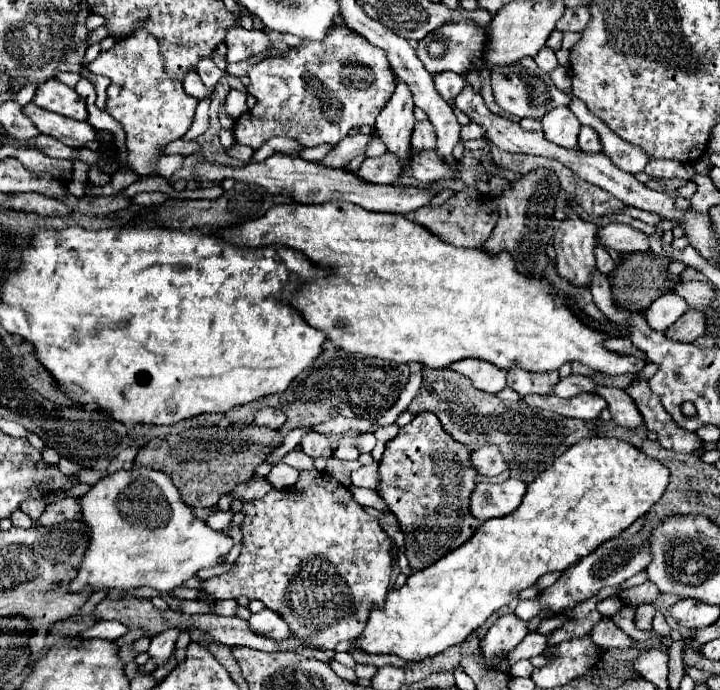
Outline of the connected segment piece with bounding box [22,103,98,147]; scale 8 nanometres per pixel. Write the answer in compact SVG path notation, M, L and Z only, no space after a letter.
M34 103L24 105L22 111L26 117L30 117L34 127L42 135L50 135L68 147L86 147L86 143L96 139L96 135L98 135L98 131L92 129L86 121L74 121L64 115L44 111L44 109L36 107Z

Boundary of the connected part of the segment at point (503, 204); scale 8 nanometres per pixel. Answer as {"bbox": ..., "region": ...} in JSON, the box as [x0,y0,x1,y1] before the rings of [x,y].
{"bbox":[484,169,560,279],"region":[[[538,169],[528,175],[520,175],[516,183],[512,183],[512,189],[504,191],[498,197],[498,209],[500,219],[490,235],[490,239],[484,243],[484,251],[490,255],[498,255],[502,251],[510,253],[516,261],[516,271],[540,279],[544,275],[544,269],[548,265],[546,257],[546,245],[550,243],[554,229],[554,201],[560,191],[558,177],[548,169]]]}

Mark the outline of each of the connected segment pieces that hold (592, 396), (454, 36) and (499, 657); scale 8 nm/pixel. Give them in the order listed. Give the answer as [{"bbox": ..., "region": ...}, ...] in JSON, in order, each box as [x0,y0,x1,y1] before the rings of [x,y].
[{"bbox":[522,393,606,419],"region":[[[582,393],[570,399],[560,399],[554,395],[528,395],[522,397],[522,401],[538,409],[548,409],[564,417],[578,417],[578,419],[596,419],[600,411],[606,407],[606,401],[596,393]]]},{"bbox":[416,21,486,75],"region":[[[460,21],[460,23],[450,23],[444,25],[430,35],[426,35],[416,49],[418,59],[424,63],[426,71],[430,75],[438,75],[442,71],[454,71],[454,73],[464,73],[466,67],[474,63],[482,63],[484,67],[484,43],[486,43],[486,31],[478,27],[472,21]]]},{"bbox":[480,615,528,671],"region":[[[502,615],[480,639],[480,653],[482,653],[484,669],[488,671],[500,669],[500,663],[526,637],[526,633],[528,633],[526,621],[518,619],[516,615]]]}]

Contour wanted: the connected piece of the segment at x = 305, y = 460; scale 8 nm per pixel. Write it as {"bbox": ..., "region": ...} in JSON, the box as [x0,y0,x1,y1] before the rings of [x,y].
{"bbox":[282,451,314,469],"region":[[[290,451],[282,461],[296,469],[312,469],[314,467],[314,461],[310,457],[306,457],[302,451]]]}

